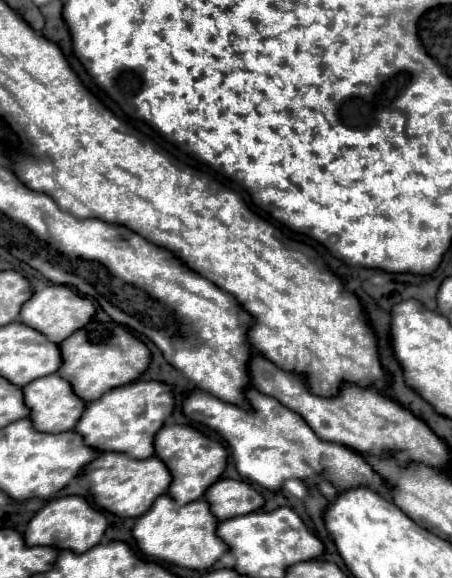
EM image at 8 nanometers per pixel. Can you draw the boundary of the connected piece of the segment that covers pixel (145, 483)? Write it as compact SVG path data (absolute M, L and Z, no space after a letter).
M100 452L90 464L86 464L80 470L80 476L88 480L88 490L92 494L92 500L98 508L116 514L120 518L138 518L146 508L150 508L150 500L154 496L160 496L170 486L170 472L158 458L146 458L146 460L134 460L120 452Z

